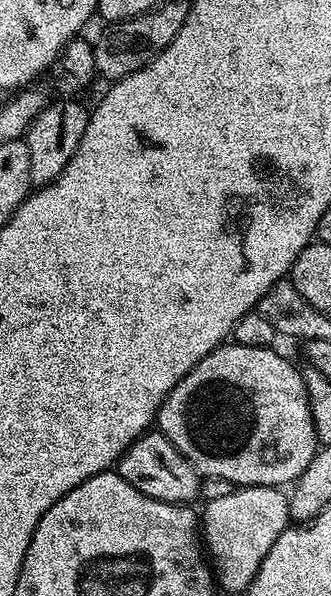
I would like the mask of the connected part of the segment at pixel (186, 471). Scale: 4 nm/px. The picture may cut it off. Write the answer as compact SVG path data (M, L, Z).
M159 429L145 431L125 449L123 455L120 456L118 473L123 479L130 481L130 485L134 485L134 489L138 489L142 493L146 493L146 497L154 497L158 501L188 505L193 502L192 498L197 498L200 495L200 484L202 482L200 472L196 470L196 466L186 456L178 453L178 449Z

